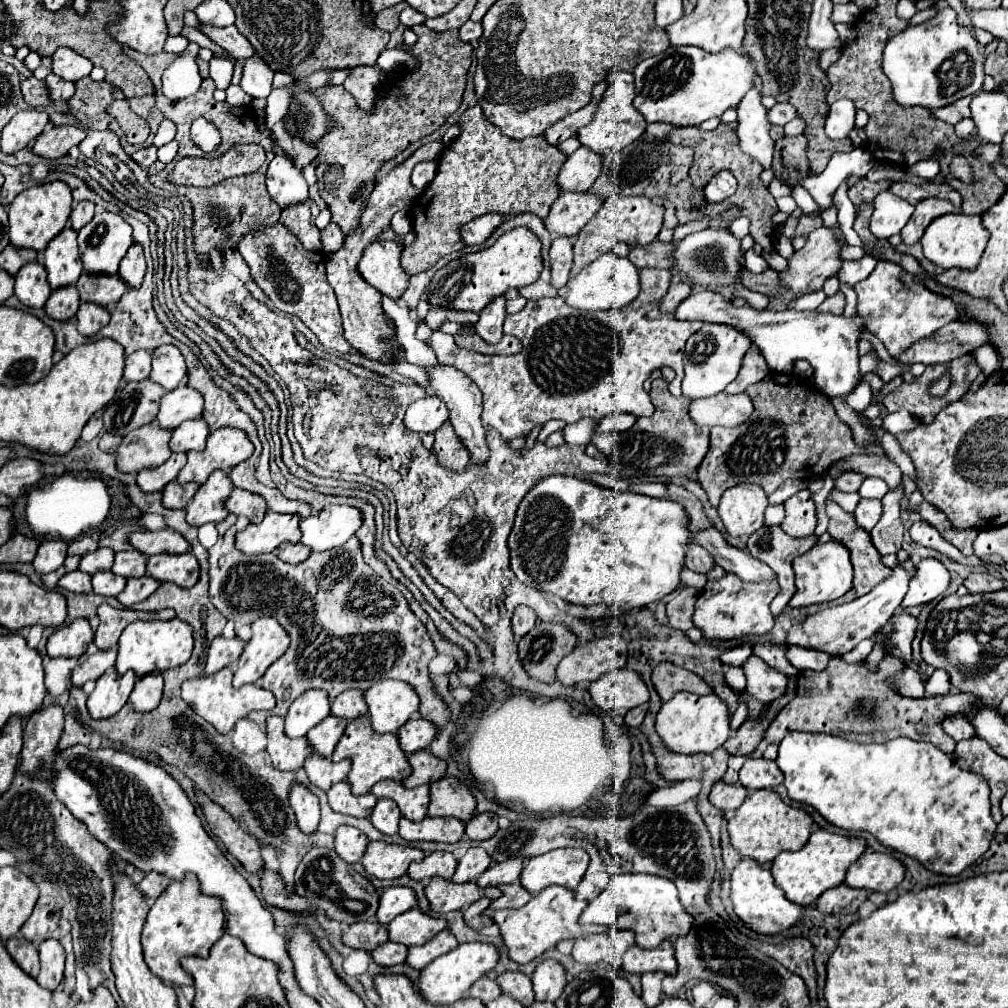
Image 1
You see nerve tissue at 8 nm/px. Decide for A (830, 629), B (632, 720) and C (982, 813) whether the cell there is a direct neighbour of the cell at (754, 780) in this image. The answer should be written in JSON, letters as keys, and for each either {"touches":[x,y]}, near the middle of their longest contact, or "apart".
{"A":"apart","B":"apart","C":{"touches":[780,770]}}

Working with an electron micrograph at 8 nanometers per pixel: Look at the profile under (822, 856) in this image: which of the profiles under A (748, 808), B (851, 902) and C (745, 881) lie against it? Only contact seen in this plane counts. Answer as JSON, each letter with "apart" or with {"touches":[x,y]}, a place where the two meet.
{"A":{"touches":[791,849]},"B":{"touches":[828,889]},"C":{"touches":[784,891]}}

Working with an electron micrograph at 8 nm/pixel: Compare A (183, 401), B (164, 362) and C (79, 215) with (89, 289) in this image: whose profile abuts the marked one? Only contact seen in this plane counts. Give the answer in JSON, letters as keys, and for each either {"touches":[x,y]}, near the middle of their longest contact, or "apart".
{"A":"apart","B":"apart","C":"apart"}

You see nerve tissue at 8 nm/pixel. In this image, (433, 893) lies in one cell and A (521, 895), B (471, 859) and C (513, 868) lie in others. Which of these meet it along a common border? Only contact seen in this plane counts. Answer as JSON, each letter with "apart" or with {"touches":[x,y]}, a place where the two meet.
{"A":{"touches":[501,893]},"B":{"touches":[461,883]},"C":{"touches":[485,886]}}

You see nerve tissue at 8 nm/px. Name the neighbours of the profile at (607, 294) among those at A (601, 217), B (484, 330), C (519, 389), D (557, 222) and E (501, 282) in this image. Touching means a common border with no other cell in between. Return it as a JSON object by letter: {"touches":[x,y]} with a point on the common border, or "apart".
{"A":{"touches":[590,263]},"B":"apart","C":{"touches":[607,309]},"D":"apart","E":"apart"}

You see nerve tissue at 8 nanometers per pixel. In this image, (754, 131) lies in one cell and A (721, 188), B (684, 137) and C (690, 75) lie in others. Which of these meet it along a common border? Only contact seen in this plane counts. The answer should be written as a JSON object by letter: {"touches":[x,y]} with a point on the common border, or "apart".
{"A":"apart","B":{"touches":[738,142]},"C":{"touches":[745,95]}}

